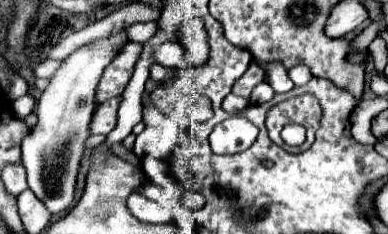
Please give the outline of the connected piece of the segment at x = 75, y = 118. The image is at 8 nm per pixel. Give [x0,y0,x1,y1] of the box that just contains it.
[21,31,127,213]

